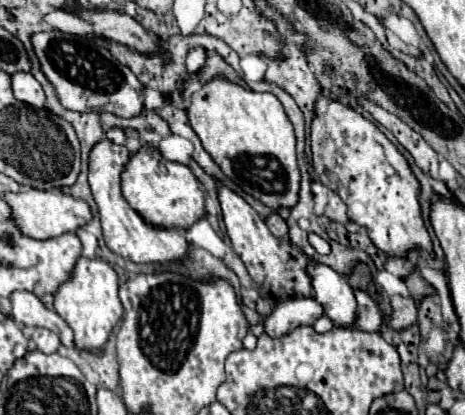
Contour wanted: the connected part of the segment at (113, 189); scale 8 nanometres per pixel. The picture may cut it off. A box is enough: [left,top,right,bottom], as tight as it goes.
[90,138,190,264]

